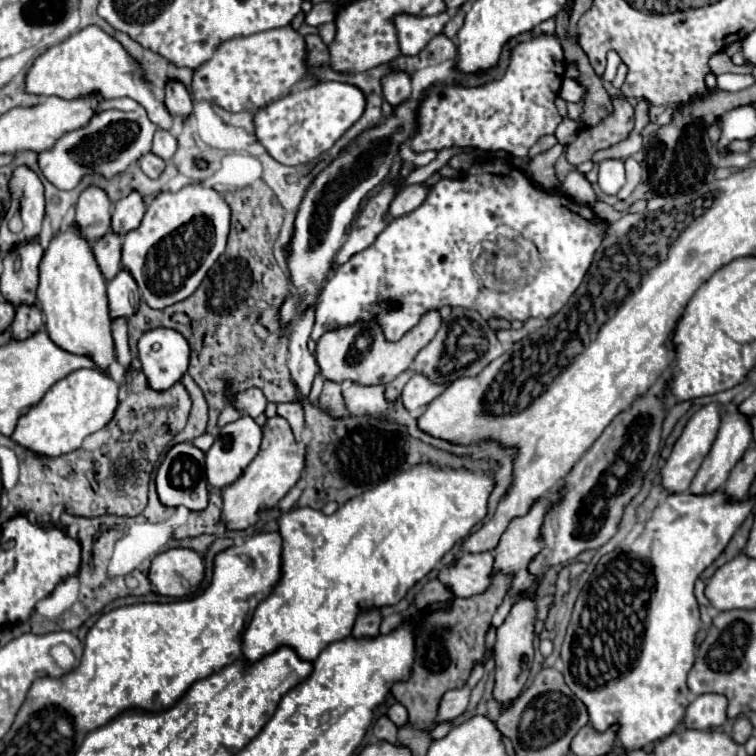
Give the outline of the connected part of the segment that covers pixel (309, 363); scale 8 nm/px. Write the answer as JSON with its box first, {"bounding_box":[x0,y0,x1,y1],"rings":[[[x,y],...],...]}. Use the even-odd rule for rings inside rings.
{"bounding_box":[289,305,317,395],"rings":[[[309,305],[301,313],[301,319],[295,319],[291,339],[289,339],[289,371],[303,395],[309,395],[313,377],[317,373],[317,361],[313,359],[313,353],[307,349],[307,341],[315,319],[313,311],[315,311],[315,305]]]}

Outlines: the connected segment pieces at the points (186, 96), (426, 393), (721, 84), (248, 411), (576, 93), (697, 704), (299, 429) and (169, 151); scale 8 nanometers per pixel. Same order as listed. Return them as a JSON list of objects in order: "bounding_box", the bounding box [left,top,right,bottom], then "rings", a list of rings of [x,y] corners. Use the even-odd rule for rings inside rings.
[{"bounding_box":[165,79,193,117],"rings":[[[169,79],[165,85],[165,107],[169,109],[169,113],[173,115],[181,115],[187,117],[193,111],[193,101],[191,101],[191,93],[187,91],[187,87],[177,81],[177,79]]]},{"bounding_box":[403,373,449,413],"rings":[[[415,373],[415,377],[409,379],[409,383],[403,389],[403,405],[409,411],[417,413],[425,405],[429,405],[433,399],[437,399],[437,395],[441,395],[447,387],[449,383],[433,383],[429,381],[429,377]]]},{"bounding_box":[717,73,755,91],"rings":[[[733,73],[717,75],[717,87],[723,91],[739,91],[753,83],[755,83],[755,77],[751,77],[751,75],[733,75]]]},{"bounding_box":[233,389,267,419],"rings":[[[249,389],[241,393],[237,399],[233,399],[233,403],[243,411],[243,415],[249,415],[253,419],[259,417],[267,407],[267,399],[259,389]]]},{"bounding_box":[559,77,583,103],"rings":[[[567,77],[563,79],[563,85],[561,85],[561,91],[559,91],[559,97],[565,99],[565,101],[573,101],[573,103],[579,103],[583,99],[583,87],[575,81],[569,81]]]},{"bounding_box":[685,693,727,729],"rings":[[[719,693],[699,695],[685,711],[685,727],[687,729],[715,729],[725,723],[727,715],[727,697]]]},{"bounding_box":[277,403,305,439],"rings":[[[279,403],[277,413],[279,413],[281,417],[285,417],[285,419],[291,423],[293,433],[295,433],[295,437],[299,439],[299,437],[301,437],[301,433],[303,433],[303,427],[305,427],[303,407],[301,407],[299,403]]]},{"bounding_box":[151,129,177,161],"rings":[[[157,129],[155,137],[153,137],[153,147],[151,147],[151,151],[153,151],[155,155],[159,155],[163,161],[171,161],[173,155],[175,155],[175,151],[177,151],[177,139],[175,139],[169,131]]]}]

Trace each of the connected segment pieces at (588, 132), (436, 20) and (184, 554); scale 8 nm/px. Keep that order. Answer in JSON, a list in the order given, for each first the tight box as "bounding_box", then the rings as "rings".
[{"bounding_box":[565,97,635,165],"rings":[[[611,97],[611,101],[613,113],[595,127],[581,127],[577,139],[565,149],[565,157],[571,165],[585,163],[587,157],[591,157],[595,151],[623,141],[633,131],[635,121],[631,103],[625,97]]]},{"bounding_box":[395,13,451,55],"rings":[[[441,13],[437,17],[413,17],[413,15],[397,15],[395,27],[399,33],[399,45],[403,55],[417,55],[433,35],[439,35],[445,23],[451,19],[449,13]]]},{"bounding_box":[149,549,205,597],"rings":[[[167,549],[149,567],[151,585],[167,597],[191,595],[205,575],[203,559],[191,549]]]}]

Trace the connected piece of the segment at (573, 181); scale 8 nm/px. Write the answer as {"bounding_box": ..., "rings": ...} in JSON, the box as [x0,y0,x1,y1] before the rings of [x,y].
{"bounding_box":[561,171,595,207],"rings":[[[571,171],[565,181],[561,183],[561,193],[563,195],[569,195],[569,199],[573,199],[575,203],[581,203],[581,205],[589,205],[593,207],[595,205],[595,193],[591,189],[591,183],[577,171]]]}

